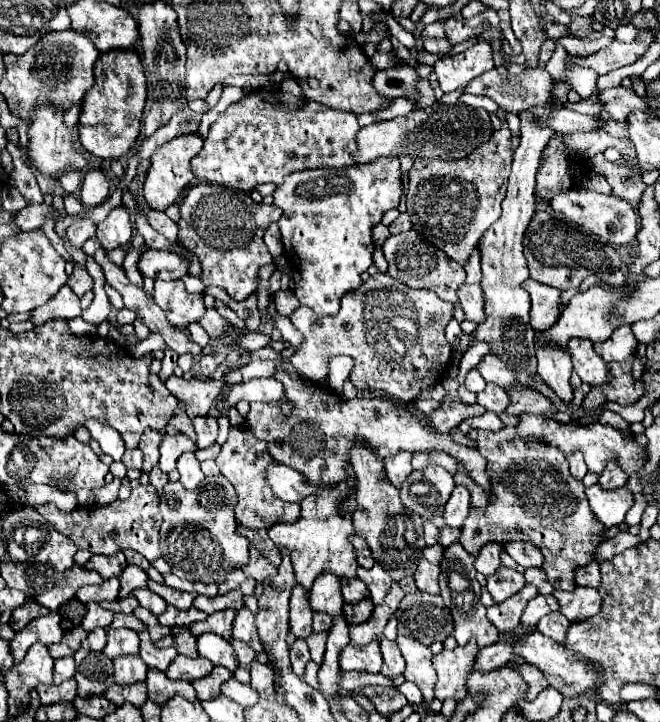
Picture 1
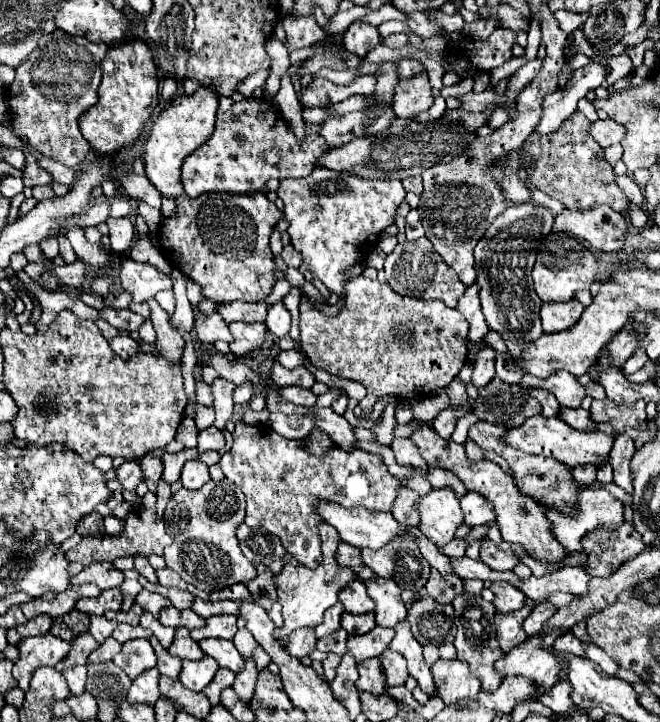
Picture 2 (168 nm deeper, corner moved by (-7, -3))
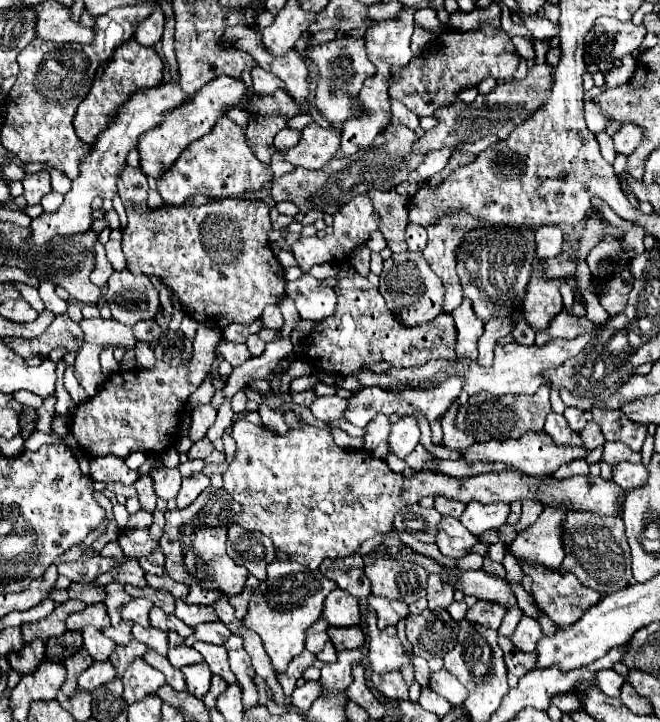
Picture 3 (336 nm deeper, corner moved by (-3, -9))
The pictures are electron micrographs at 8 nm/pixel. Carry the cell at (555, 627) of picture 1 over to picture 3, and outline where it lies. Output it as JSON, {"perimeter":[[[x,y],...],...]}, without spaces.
{"perimeter":[[[601,671],[597,673],[597,687],[607,695],[607,697],[619,697],[619,687],[623,685],[623,677],[617,675],[615,671]]]}

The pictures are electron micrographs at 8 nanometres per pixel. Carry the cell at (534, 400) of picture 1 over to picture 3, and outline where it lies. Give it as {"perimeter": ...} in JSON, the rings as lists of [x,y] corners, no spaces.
{"perimeter":[[[591,421],[587,427],[585,427],[585,431],[583,433],[579,433],[581,437],[583,437],[583,443],[585,443],[585,447],[591,451],[591,449],[595,449],[595,447],[599,447],[599,445],[605,445],[605,437],[603,437],[603,433],[601,433],[601,429]]]}

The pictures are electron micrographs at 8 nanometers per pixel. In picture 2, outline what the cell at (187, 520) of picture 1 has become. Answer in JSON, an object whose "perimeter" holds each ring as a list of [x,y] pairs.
{"perimeter":[[[229,479],[209,481],[197,491],[179,489],[167,503],[163,521],[173,543],[165,549],[167,567],[177,571],[187,583],[203,591],[219,591],[235,583],[247,583],[257,577],[255,565],[241,553],[235,529],[245,517],[245,497]]]}

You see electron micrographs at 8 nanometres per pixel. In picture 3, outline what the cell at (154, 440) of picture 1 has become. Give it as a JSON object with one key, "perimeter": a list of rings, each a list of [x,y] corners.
{"perimeter":[[[141,475],[141,477],[133,483],[133,487],[137,489],[137,497],[139,497],[141,509],[143,509],[143,511],[153,513],[153,511],[155,511],[157,497],[155,497],[153,487],[151,487],[151,477],[149,477],[149,475]]]}

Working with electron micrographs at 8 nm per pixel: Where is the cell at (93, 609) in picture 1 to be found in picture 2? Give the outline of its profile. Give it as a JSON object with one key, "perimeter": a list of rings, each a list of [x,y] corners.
{"perimeter":[[[93,615],[91,617],[91,625],[89,625],[89,633],[95,637],[95,641],[97,643],[103,643],[105,639],[107,639],[107,635],[111,635],[113,633],[113,629],[115,629],[115,621],[109,621],[107,617],[97,617],[97,615]]]}

